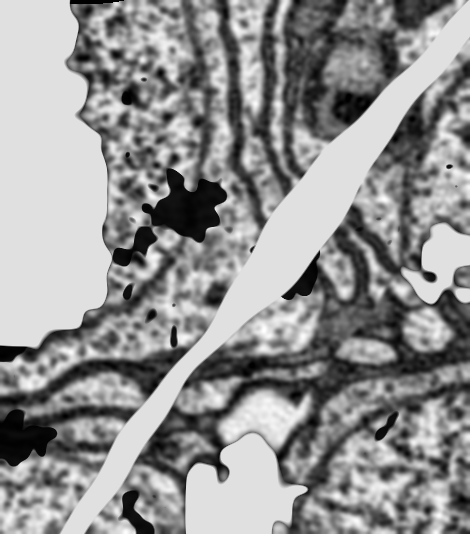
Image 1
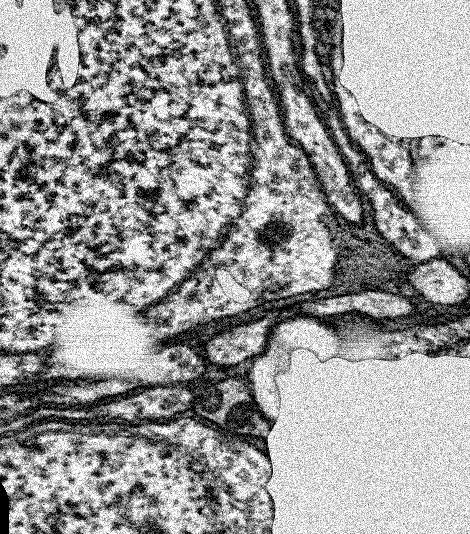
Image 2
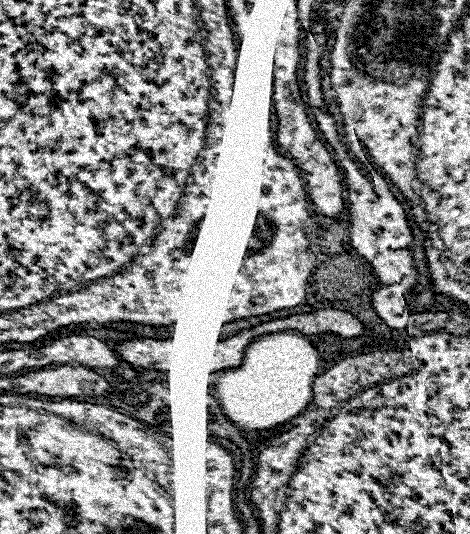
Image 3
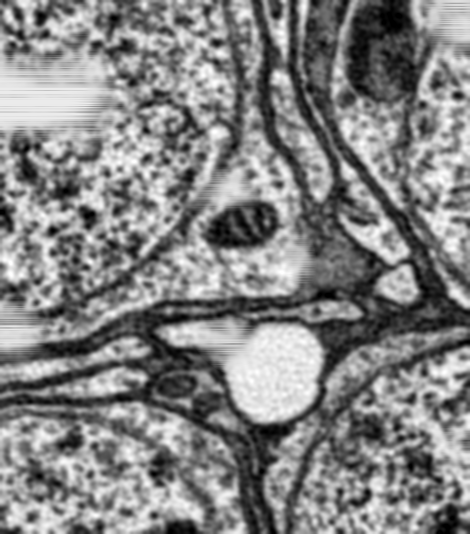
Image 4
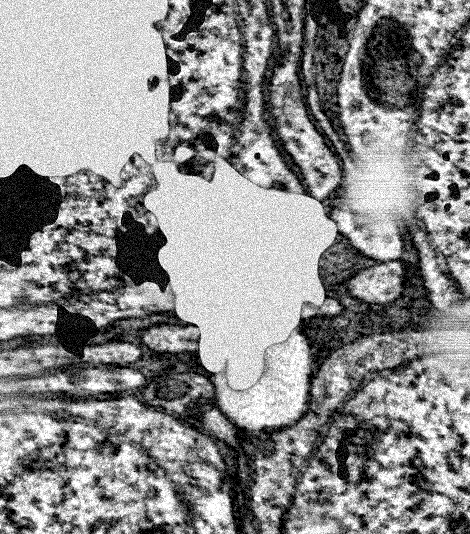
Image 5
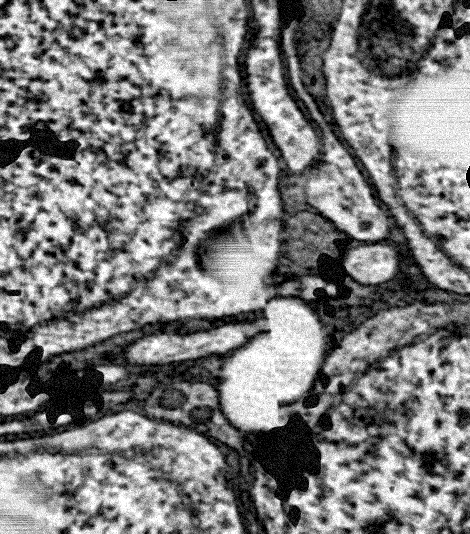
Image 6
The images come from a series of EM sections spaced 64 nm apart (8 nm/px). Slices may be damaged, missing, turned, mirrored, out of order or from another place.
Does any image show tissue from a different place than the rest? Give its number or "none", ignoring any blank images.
none

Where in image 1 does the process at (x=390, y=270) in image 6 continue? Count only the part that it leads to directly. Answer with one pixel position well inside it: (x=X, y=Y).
(x=425, y=329)

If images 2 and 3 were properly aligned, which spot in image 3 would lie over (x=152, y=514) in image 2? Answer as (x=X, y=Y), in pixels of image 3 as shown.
(x=67, y=489)

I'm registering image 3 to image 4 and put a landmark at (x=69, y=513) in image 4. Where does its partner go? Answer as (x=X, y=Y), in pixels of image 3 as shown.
(x=15, y=505)

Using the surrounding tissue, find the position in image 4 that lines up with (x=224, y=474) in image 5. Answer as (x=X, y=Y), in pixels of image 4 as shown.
(x=232, y=469)

